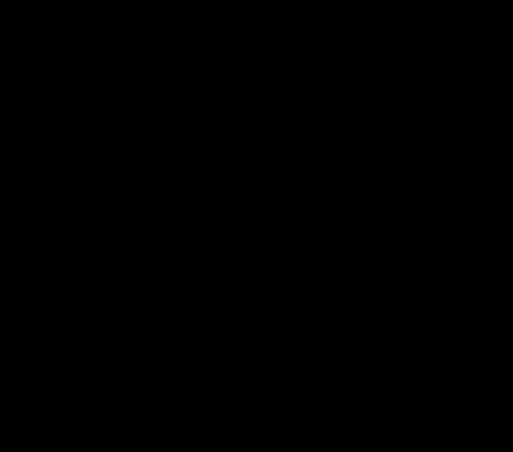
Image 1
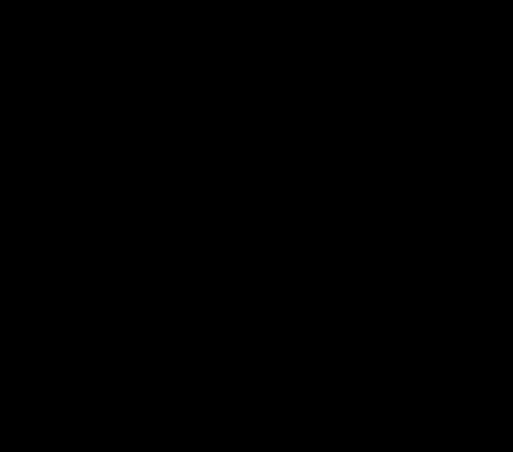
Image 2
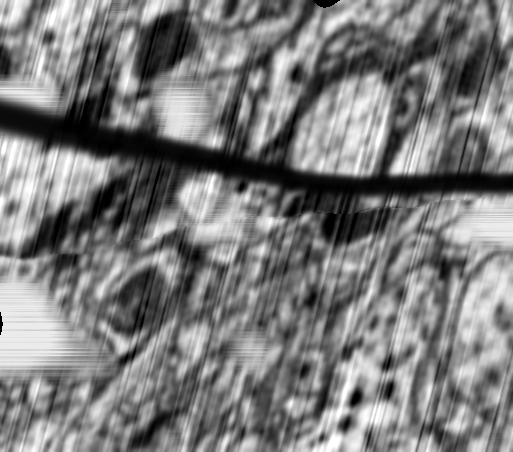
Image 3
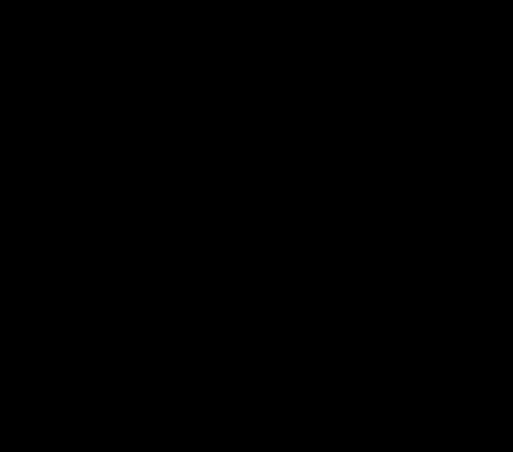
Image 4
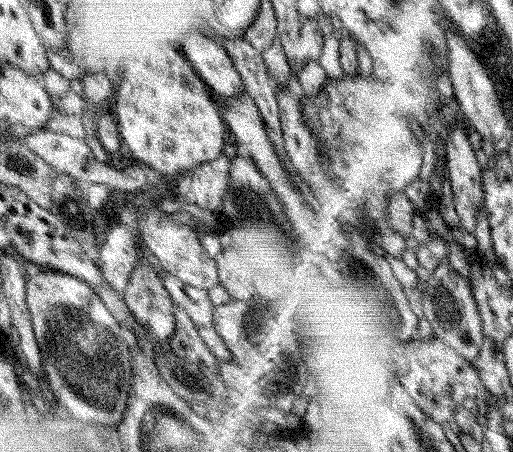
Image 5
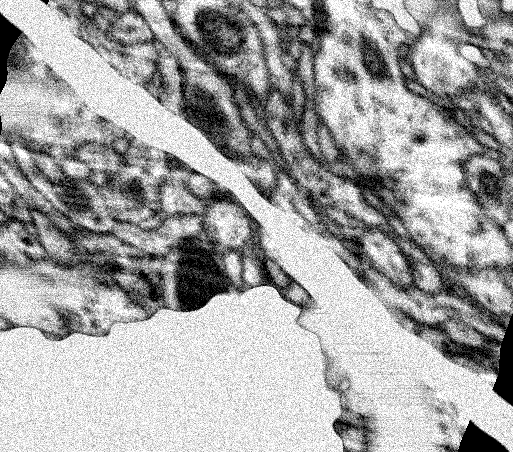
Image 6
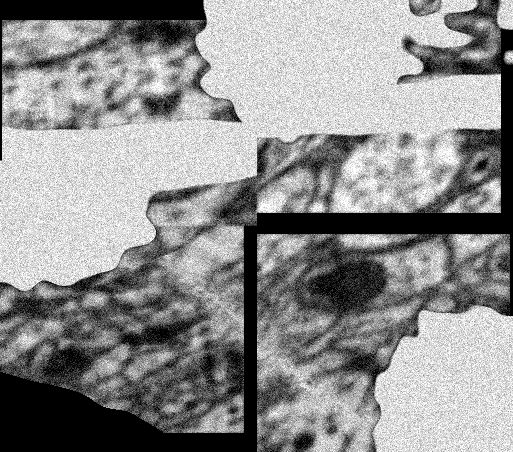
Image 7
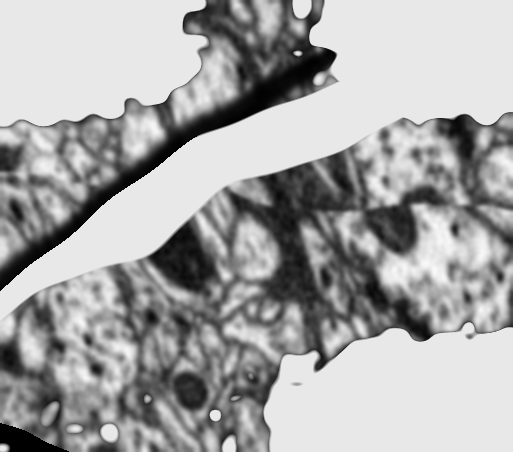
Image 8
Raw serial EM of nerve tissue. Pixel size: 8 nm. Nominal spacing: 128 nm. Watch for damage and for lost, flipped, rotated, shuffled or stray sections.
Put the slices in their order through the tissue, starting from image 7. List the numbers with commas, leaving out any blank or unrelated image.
7, 3, 8, 6, 5

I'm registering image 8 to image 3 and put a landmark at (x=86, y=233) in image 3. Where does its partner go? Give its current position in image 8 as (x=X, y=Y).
(x=375, y=301)

